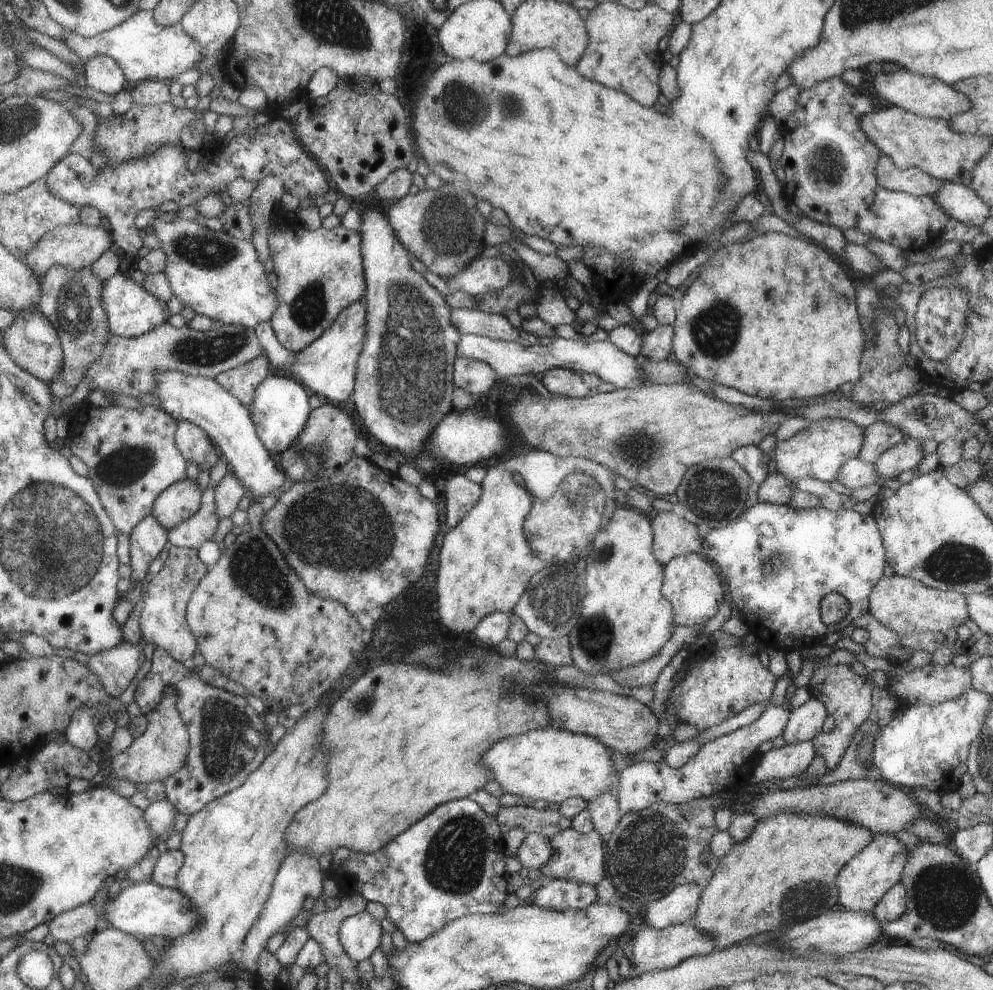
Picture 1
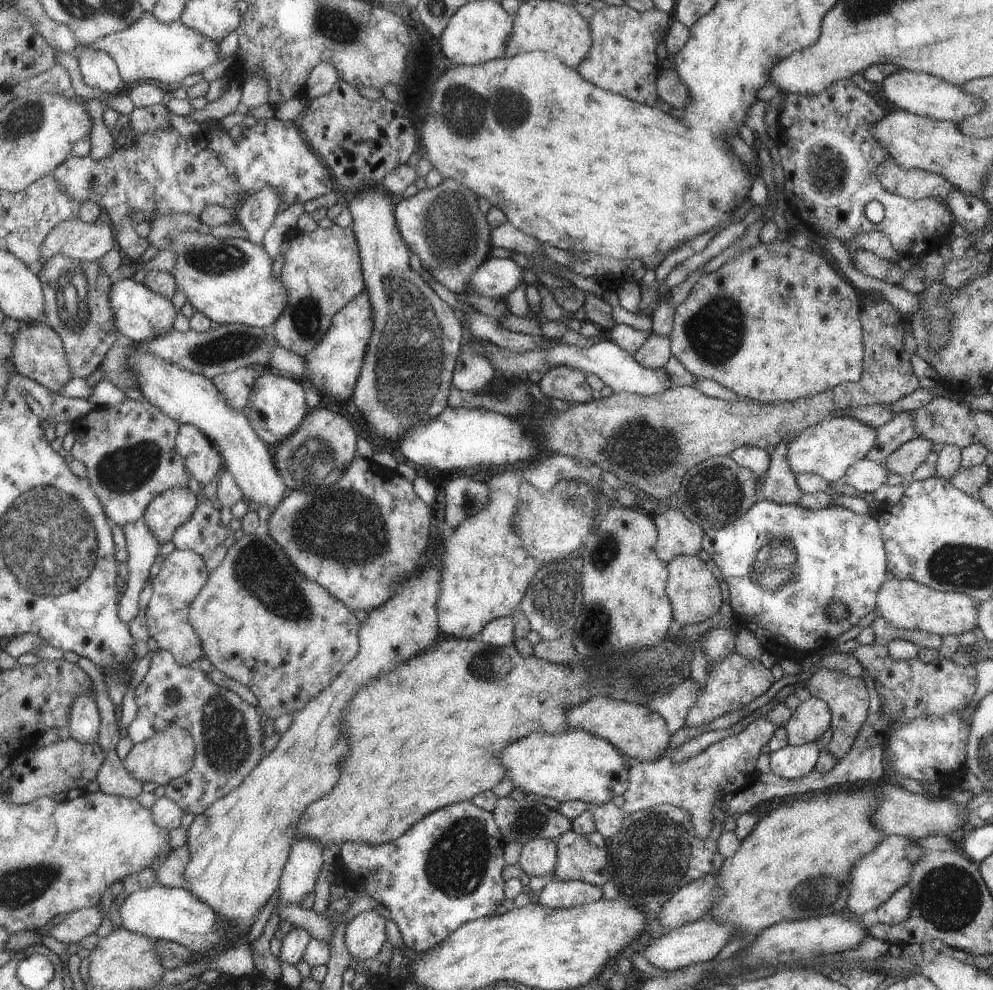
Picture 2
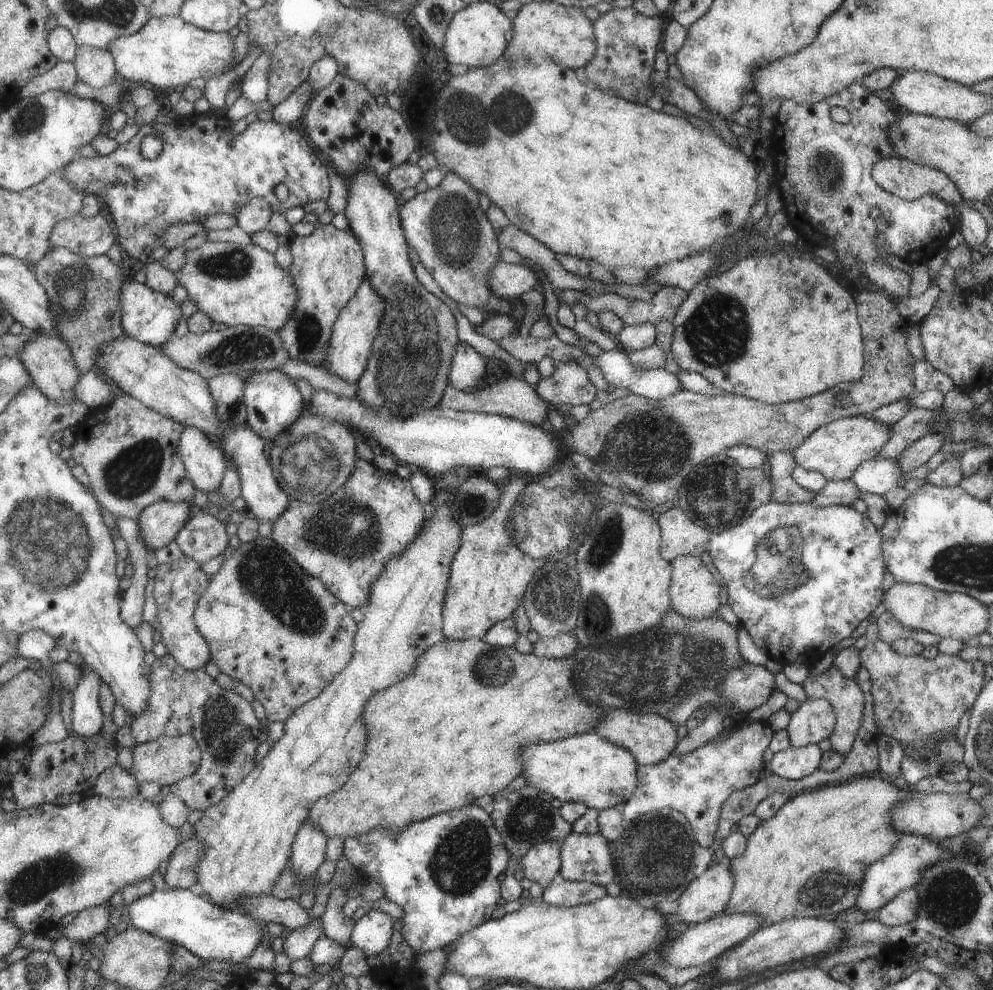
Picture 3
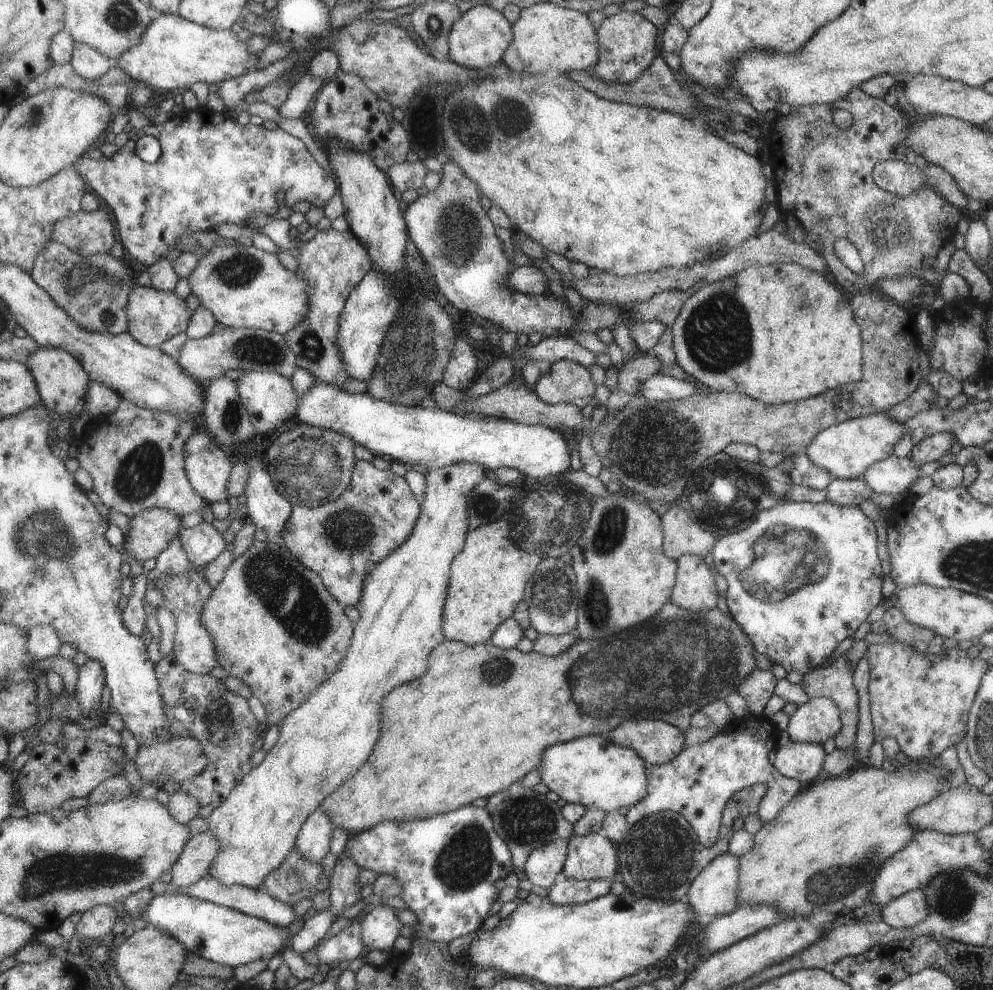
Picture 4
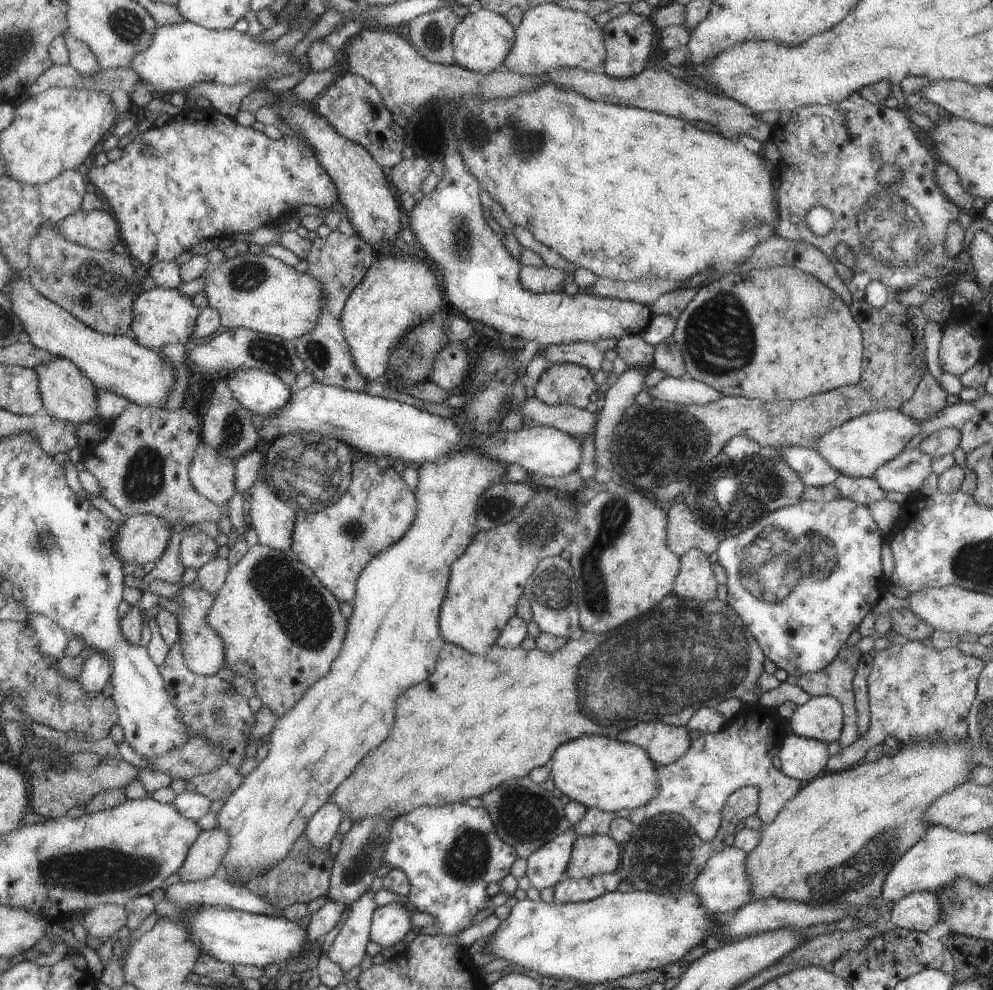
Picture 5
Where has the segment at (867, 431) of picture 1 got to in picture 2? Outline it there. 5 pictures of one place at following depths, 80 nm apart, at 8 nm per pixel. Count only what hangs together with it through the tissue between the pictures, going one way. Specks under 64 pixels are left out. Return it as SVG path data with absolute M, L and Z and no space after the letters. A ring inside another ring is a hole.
M907 411L893 414L891 420L875 427L875 430L878 432L877 441L865 459L877 463L885 460L901 444L917 437L913 430L913 414Z

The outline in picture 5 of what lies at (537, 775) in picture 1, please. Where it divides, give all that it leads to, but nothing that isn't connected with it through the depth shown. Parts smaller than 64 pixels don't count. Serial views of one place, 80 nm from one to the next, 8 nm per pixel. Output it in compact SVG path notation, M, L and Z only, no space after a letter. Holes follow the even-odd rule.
M585 734L559 746L547 766L548 778L555 788L585 809L611 813L621 809L631 811L650 802L658 790L656 765L647 758L647 751L603 736Z

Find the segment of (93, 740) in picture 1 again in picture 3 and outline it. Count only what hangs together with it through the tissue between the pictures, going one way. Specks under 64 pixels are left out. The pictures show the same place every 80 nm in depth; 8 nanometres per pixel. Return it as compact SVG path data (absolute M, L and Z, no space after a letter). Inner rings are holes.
M84 665L83 678L74 692L71 719L74 734L81 738L102 733L105 714L99 700L101 680L95 669Z

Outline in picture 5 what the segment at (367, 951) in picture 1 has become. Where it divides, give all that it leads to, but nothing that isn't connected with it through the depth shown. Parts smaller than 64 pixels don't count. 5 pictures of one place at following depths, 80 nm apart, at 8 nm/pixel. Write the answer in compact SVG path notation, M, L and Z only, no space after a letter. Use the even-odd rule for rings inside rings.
M391 901L373 910L367 940L384 949L399 942L409 928L409 912L401 904Z

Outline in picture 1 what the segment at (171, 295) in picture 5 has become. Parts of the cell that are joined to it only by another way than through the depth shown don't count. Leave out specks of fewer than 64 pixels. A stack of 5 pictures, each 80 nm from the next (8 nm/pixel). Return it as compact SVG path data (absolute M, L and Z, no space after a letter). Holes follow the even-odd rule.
M120 271L103 284L103 302L107 318L109 318L109 328L112 335L127 338L136 338L151 332L155 326L166 324L171 318L171 310L167 308L167 302L156 298L145 289L142 283L135 282L133 278L125 278Z

